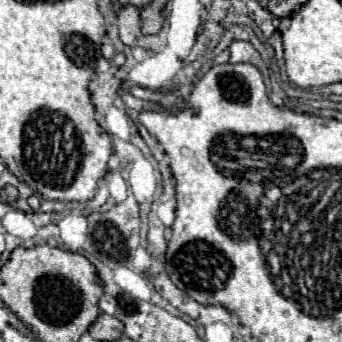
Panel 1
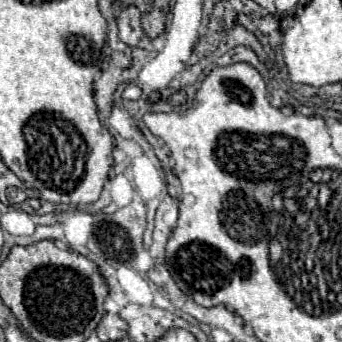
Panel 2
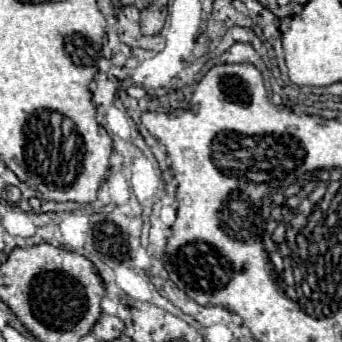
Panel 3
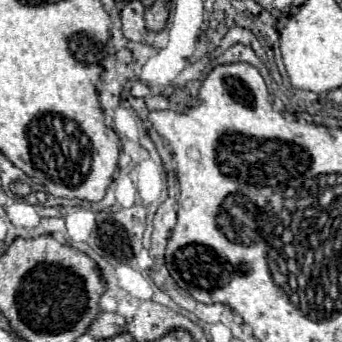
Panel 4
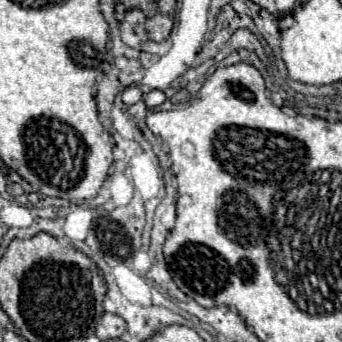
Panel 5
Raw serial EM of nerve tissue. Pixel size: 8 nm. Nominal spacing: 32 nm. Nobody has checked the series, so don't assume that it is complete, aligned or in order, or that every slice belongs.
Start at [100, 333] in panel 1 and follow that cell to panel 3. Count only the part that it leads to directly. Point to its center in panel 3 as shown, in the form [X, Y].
[110, 328]

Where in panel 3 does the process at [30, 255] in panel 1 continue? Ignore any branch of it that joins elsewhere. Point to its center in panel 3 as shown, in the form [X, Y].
[57, 294]

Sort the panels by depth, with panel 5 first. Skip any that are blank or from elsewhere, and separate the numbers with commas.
5, 2, 4, 3, 1

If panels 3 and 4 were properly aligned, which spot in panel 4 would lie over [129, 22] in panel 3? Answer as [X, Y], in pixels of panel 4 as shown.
[133, 17]

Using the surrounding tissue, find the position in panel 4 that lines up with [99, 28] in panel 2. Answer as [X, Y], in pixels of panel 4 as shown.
[103, 24]

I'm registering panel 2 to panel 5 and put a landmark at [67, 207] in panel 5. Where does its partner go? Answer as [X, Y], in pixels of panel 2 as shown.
[69, 212]

